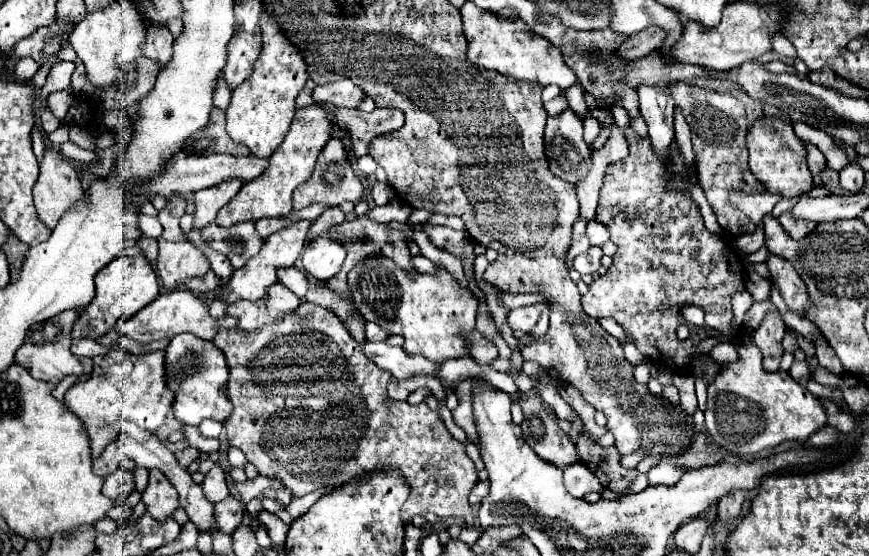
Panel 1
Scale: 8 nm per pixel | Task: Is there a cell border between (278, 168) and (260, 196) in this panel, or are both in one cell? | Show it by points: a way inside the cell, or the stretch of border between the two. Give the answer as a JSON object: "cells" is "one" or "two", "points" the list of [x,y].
{"cells":"one","points":[[271,184]]}

